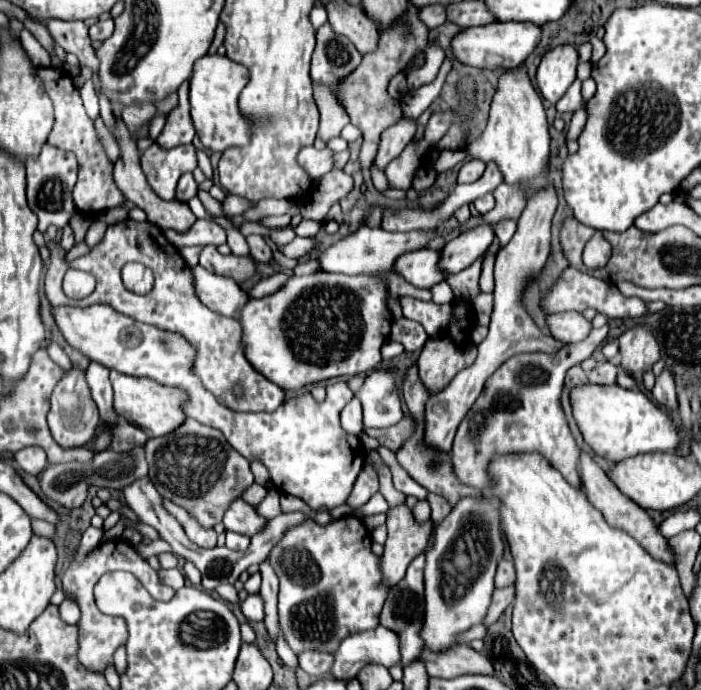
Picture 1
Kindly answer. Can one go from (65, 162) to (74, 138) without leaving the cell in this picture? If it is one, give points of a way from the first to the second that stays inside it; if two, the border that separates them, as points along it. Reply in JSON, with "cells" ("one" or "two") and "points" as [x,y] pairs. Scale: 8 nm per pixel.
{"cells":"two","points":[[50,145],[58,149],[71,151],[76,156],[79,171],[76,186],[73,190],[73,202],[77,212]]}

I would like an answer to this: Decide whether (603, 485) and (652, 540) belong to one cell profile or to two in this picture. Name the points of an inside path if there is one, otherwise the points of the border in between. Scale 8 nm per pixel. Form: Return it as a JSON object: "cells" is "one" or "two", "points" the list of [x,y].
{"cells":"one","points":[[633,509]]}

